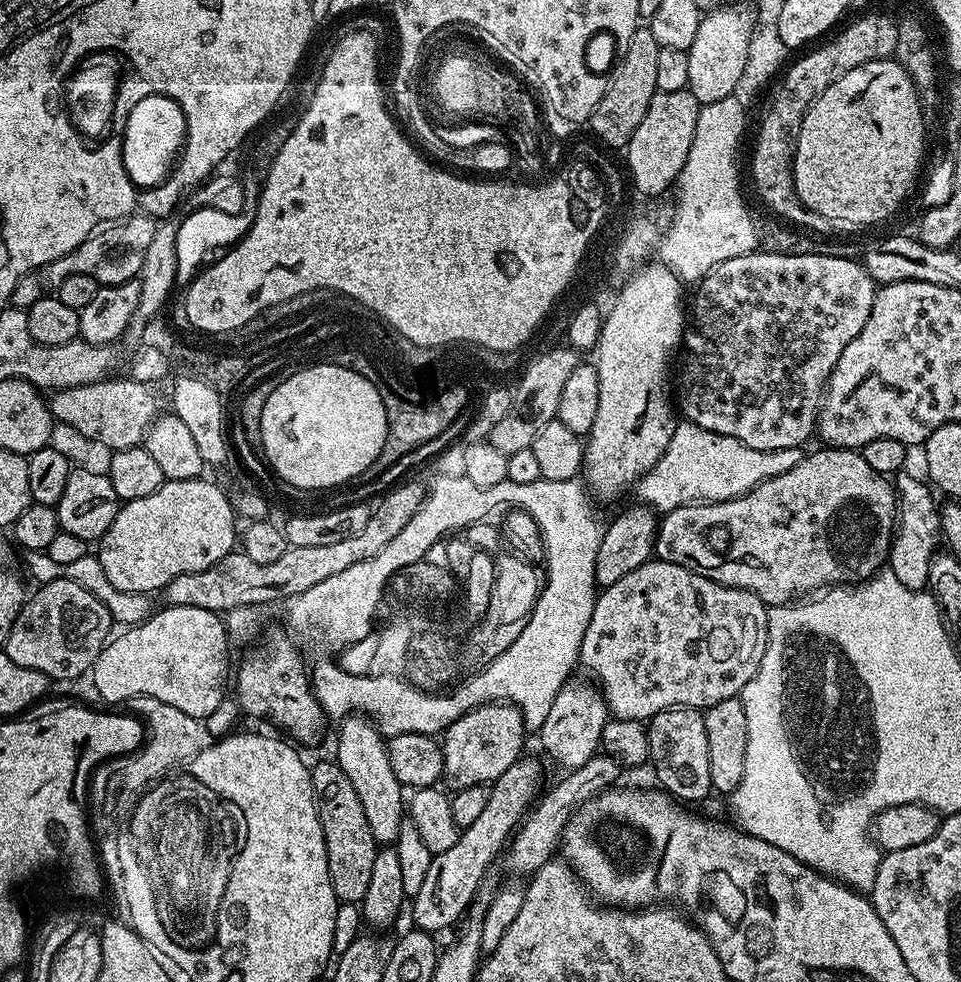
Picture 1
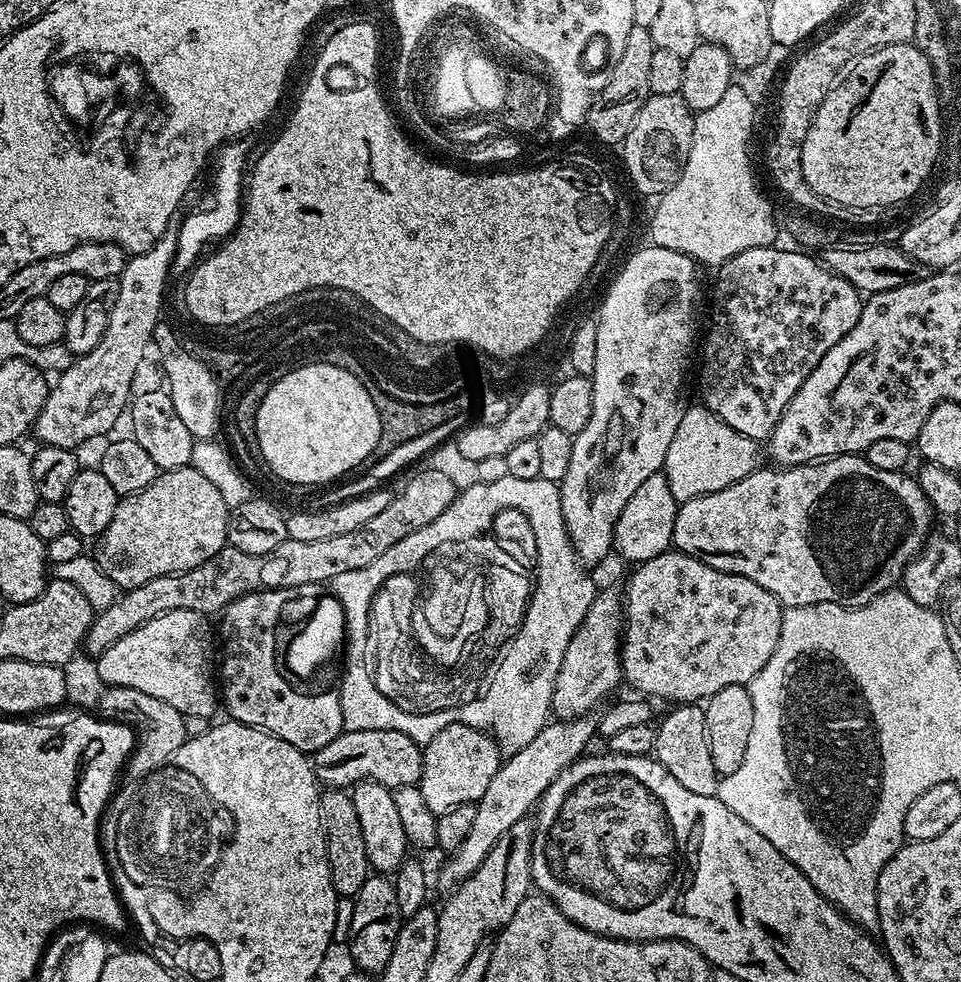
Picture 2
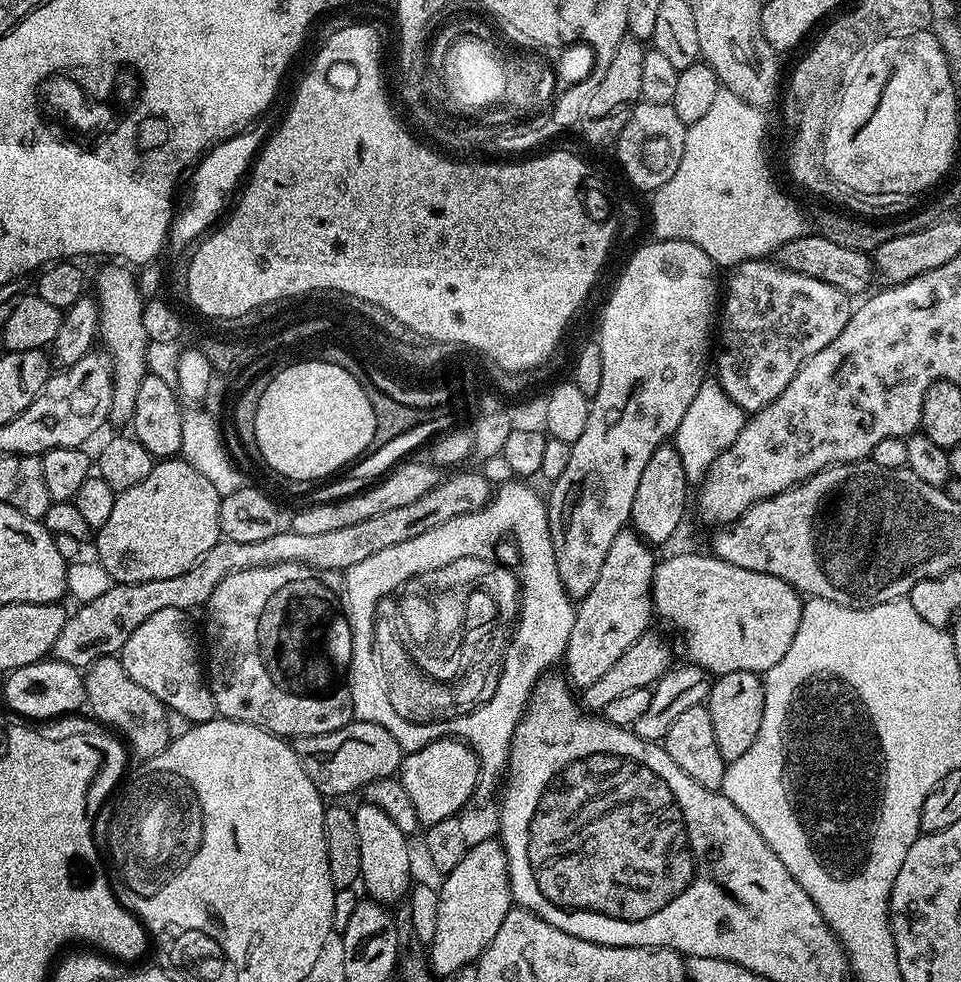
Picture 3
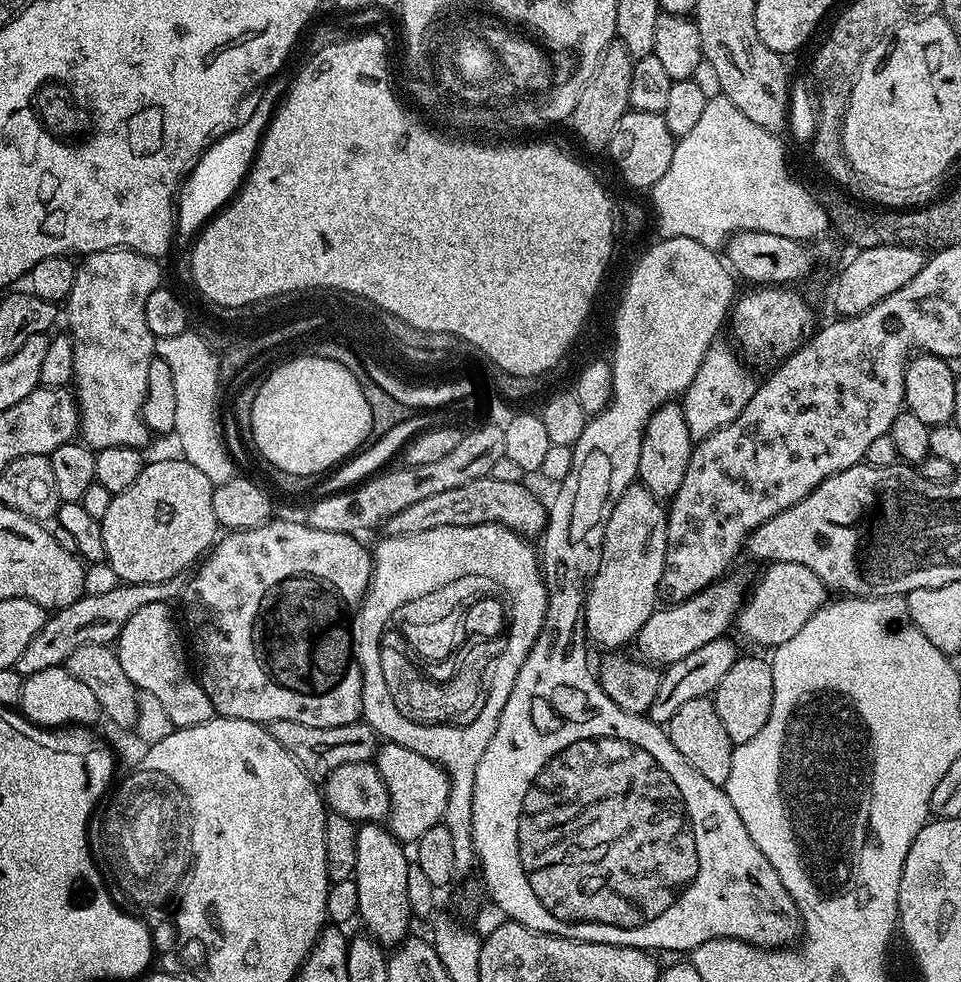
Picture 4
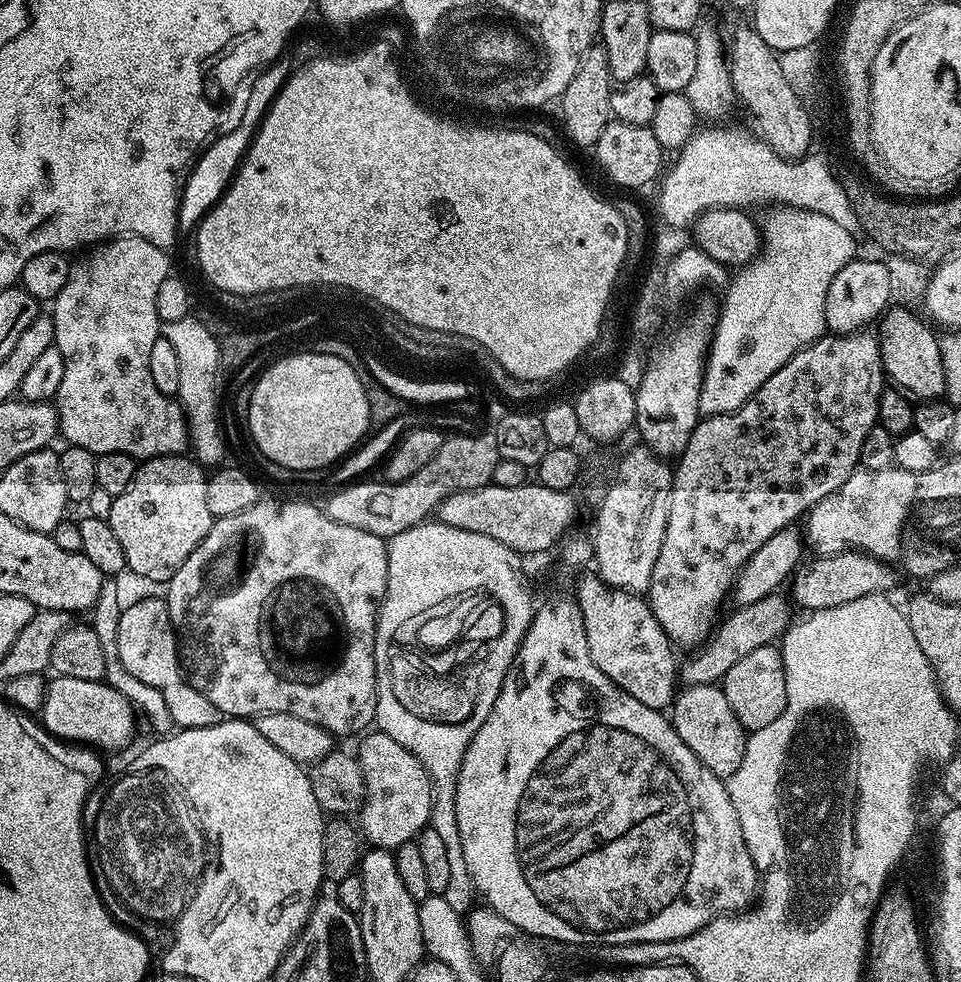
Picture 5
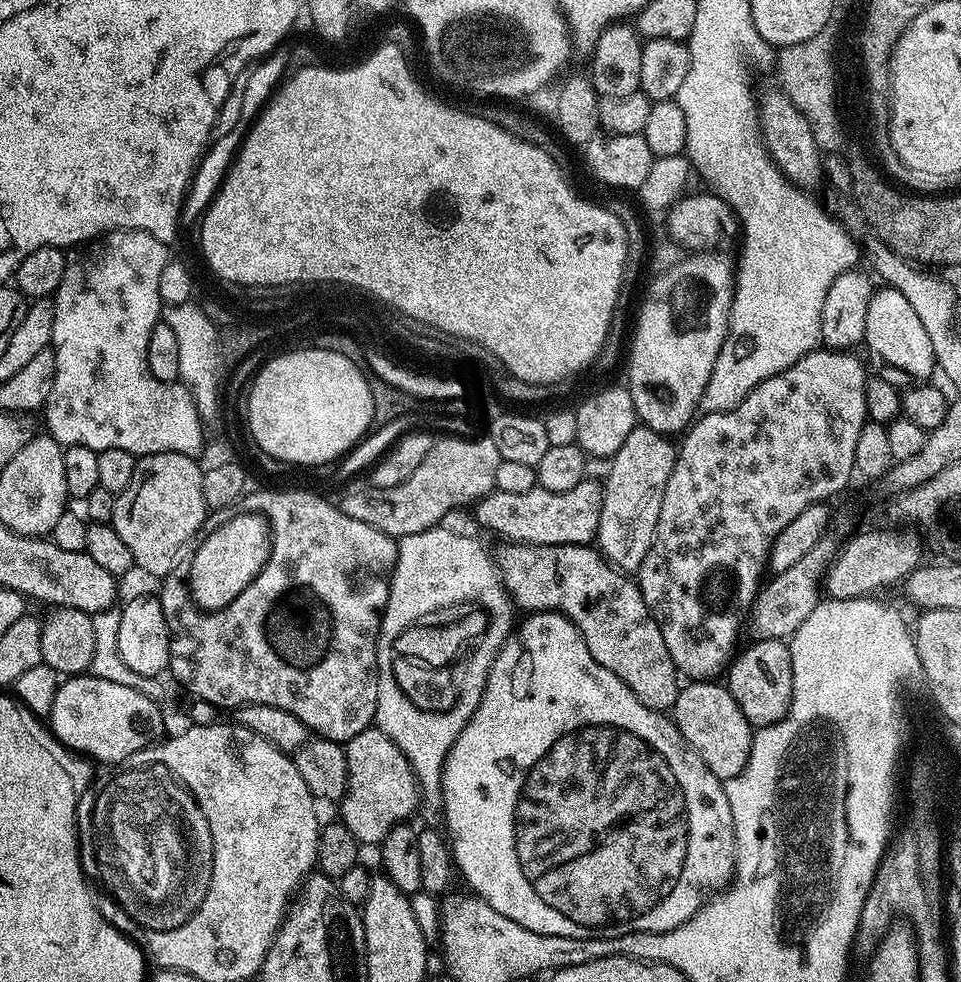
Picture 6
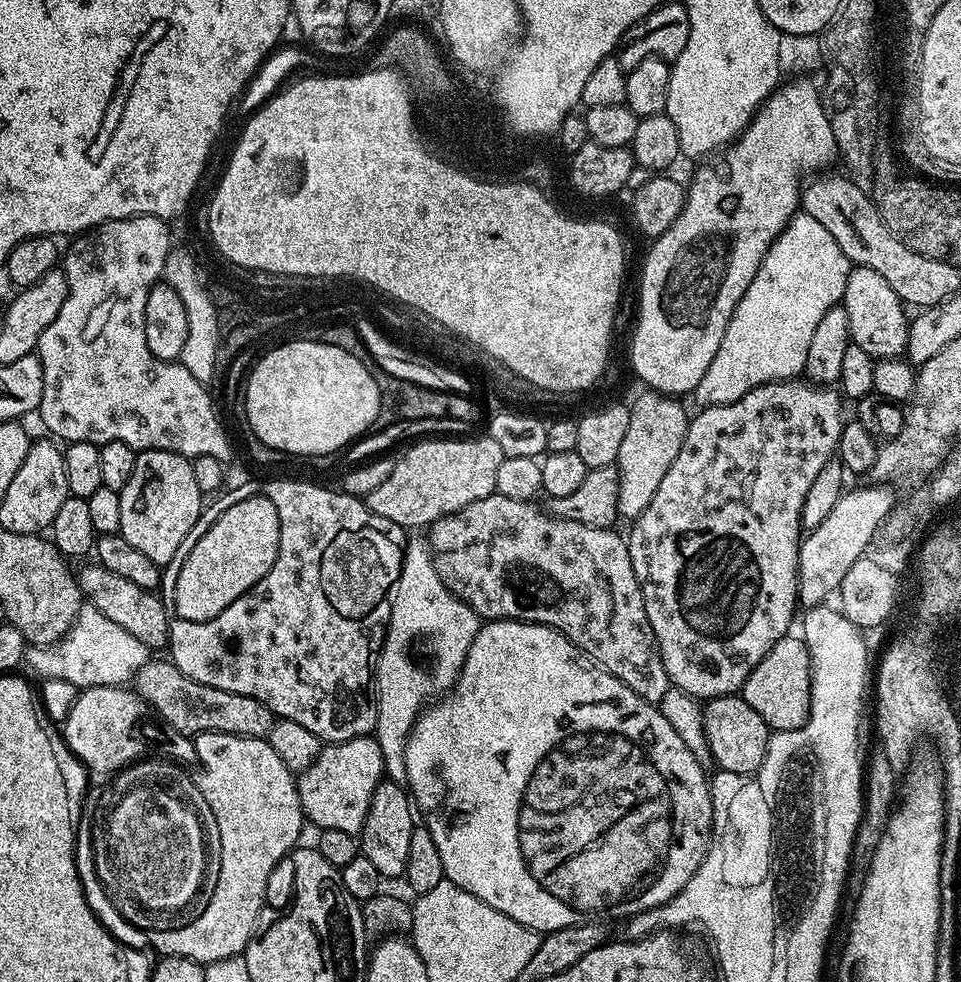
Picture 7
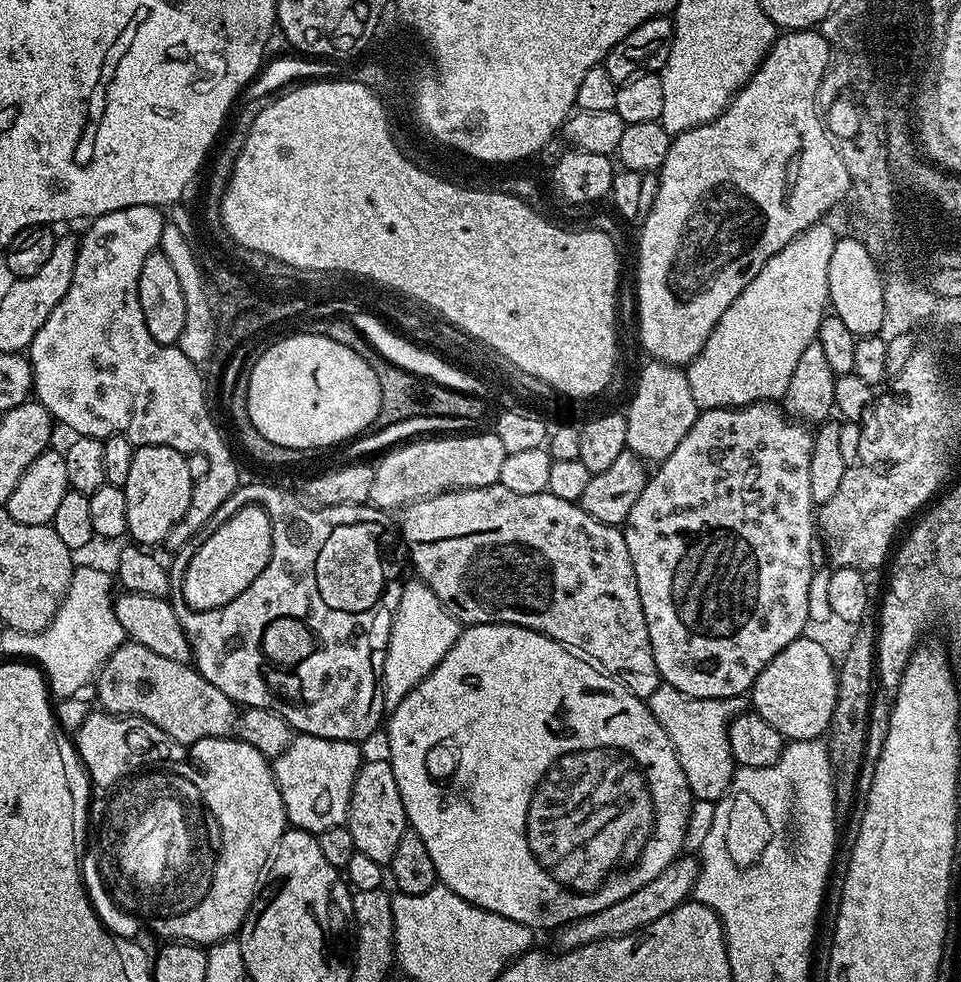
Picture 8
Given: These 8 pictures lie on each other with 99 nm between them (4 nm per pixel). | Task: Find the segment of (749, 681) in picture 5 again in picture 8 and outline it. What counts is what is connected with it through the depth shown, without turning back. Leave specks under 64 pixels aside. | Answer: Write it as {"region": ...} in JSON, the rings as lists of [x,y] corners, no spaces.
{"region":[[[799,636],[786,646],[786,650],[774,654],[750,689],[751,711],[766,718],[766,722],[770,722],[770,726],[788,742],[823,737],[829,731],[836,709],[840,689],[837,661],[834,656],[832,660],[831,654],[810,636]]]}

